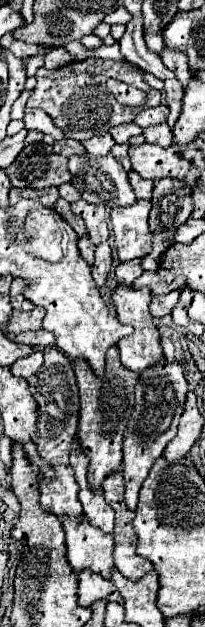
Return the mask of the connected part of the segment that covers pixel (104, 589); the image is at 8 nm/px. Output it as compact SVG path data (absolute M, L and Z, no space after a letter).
M79 573L79 605L81 607L89 607L93 601L115 601L115 603L121 603L121 595L119 591L115 589L115 585L95 573Z

